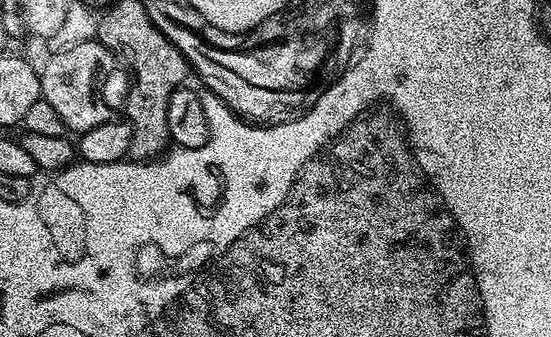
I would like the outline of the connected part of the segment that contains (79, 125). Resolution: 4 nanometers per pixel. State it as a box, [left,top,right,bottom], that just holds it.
[40,42,115,133]

